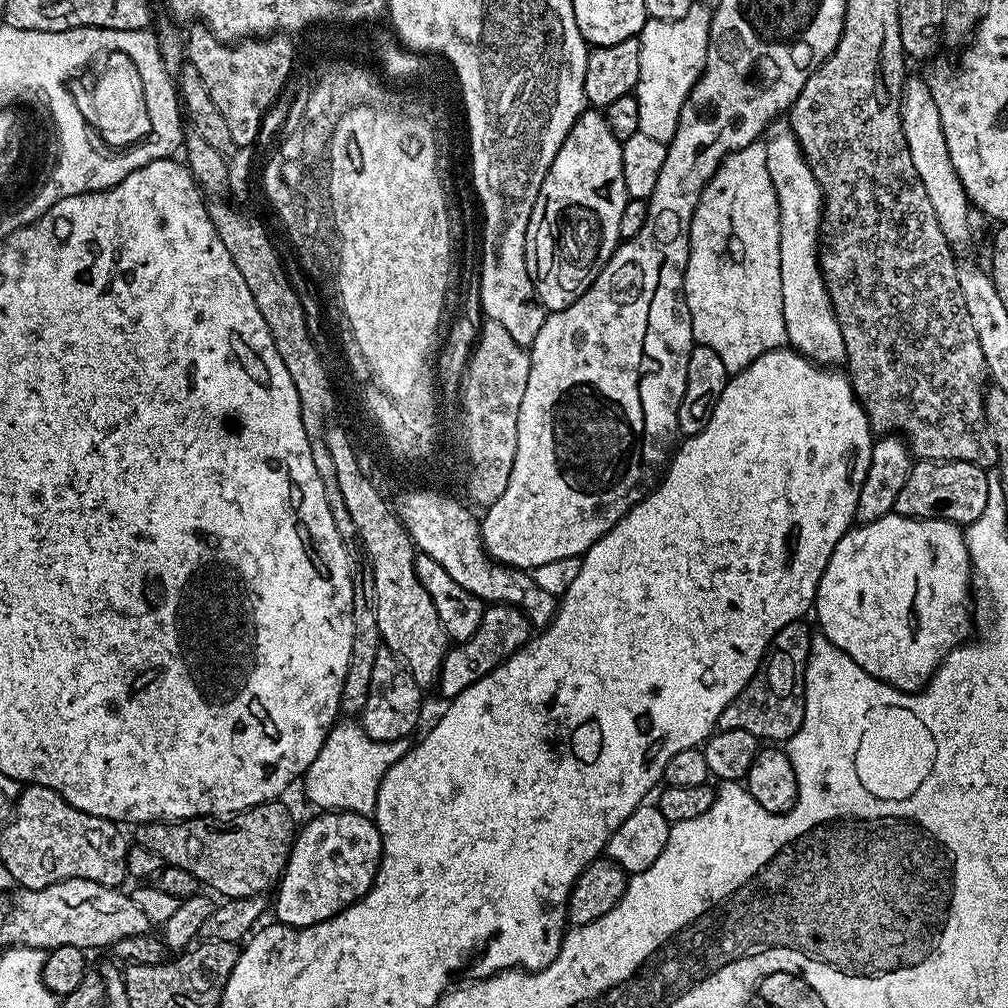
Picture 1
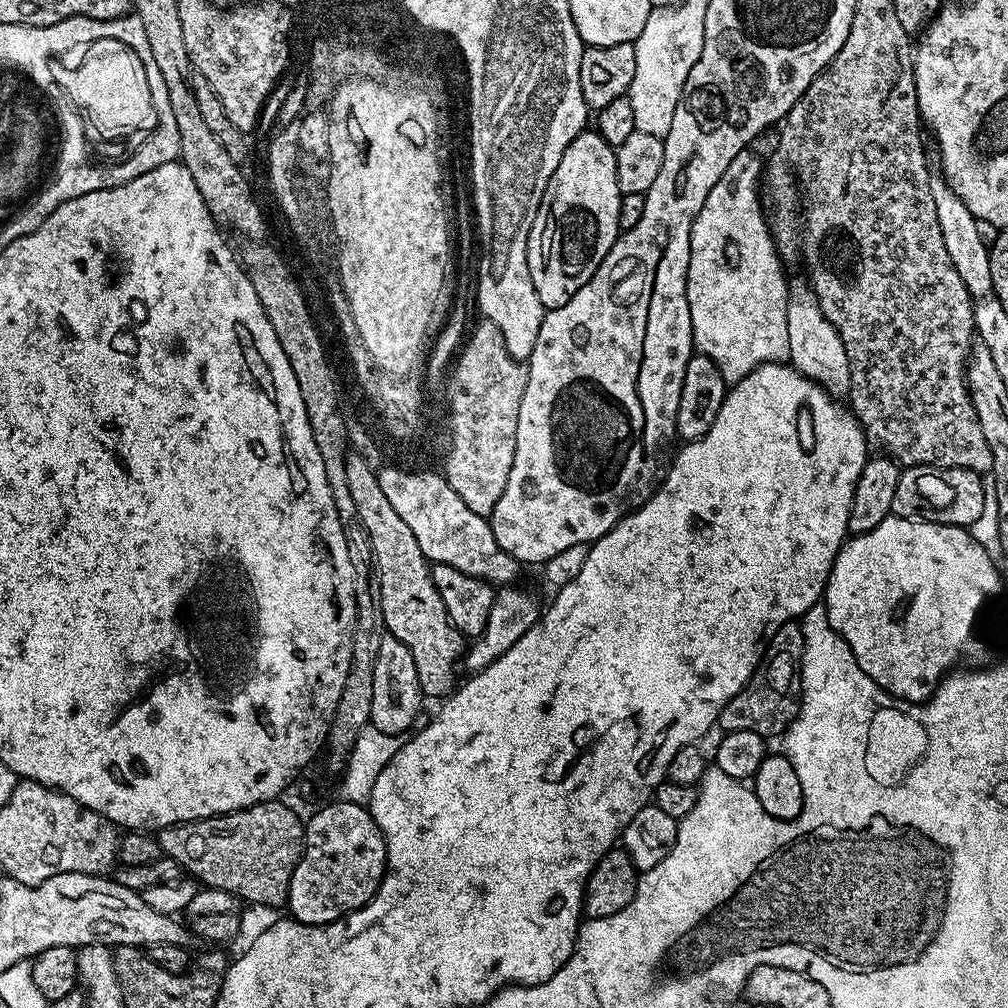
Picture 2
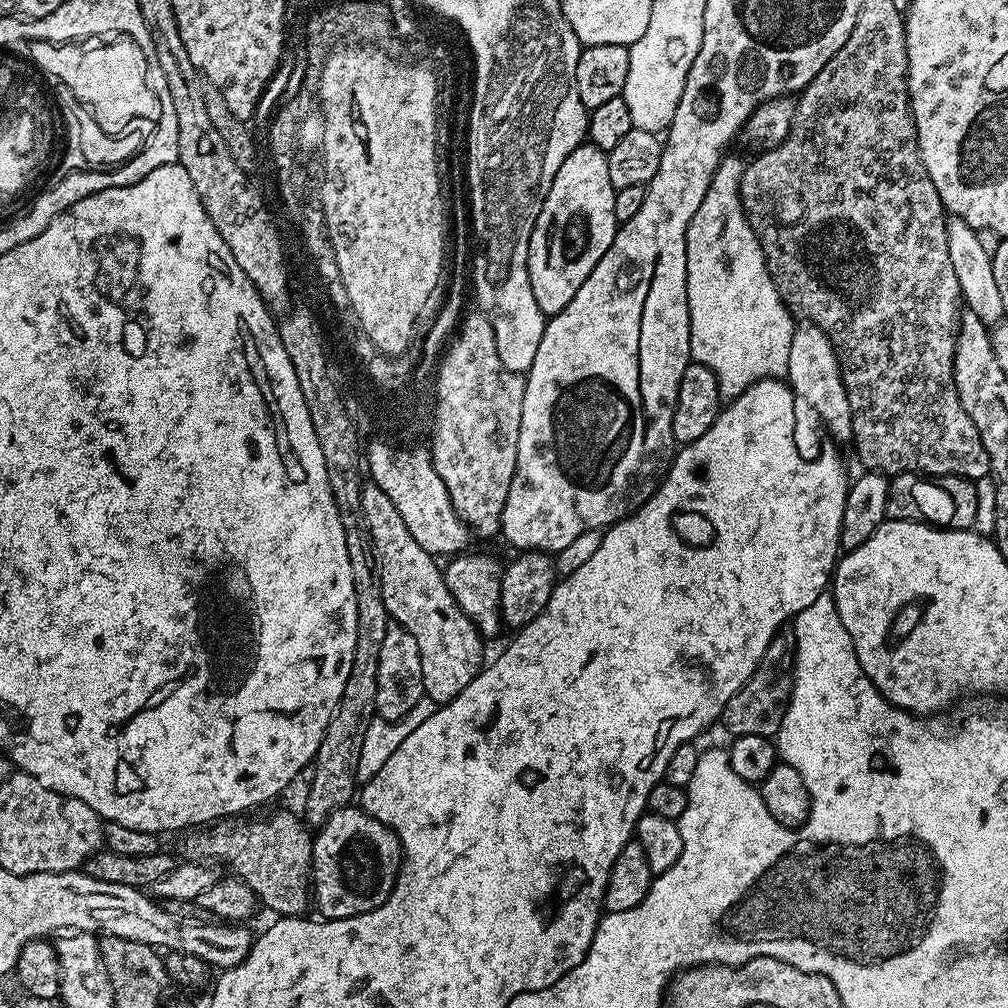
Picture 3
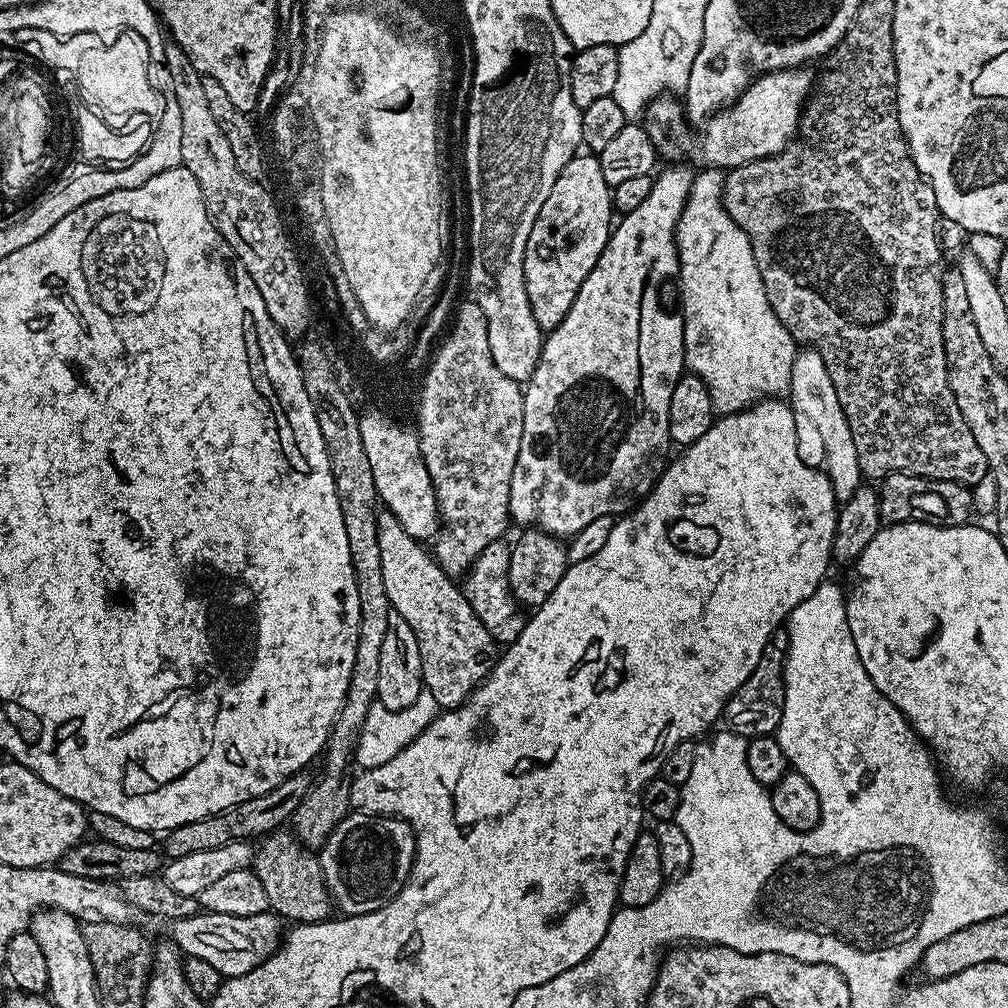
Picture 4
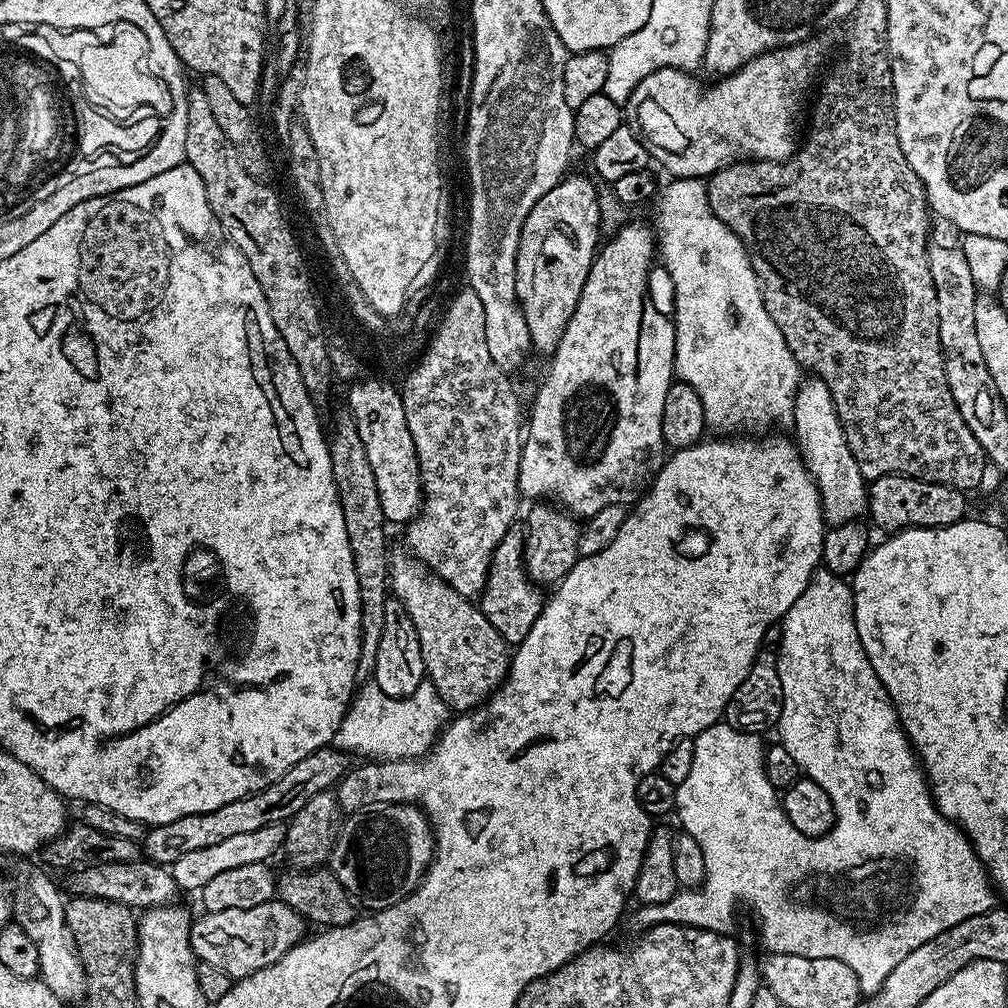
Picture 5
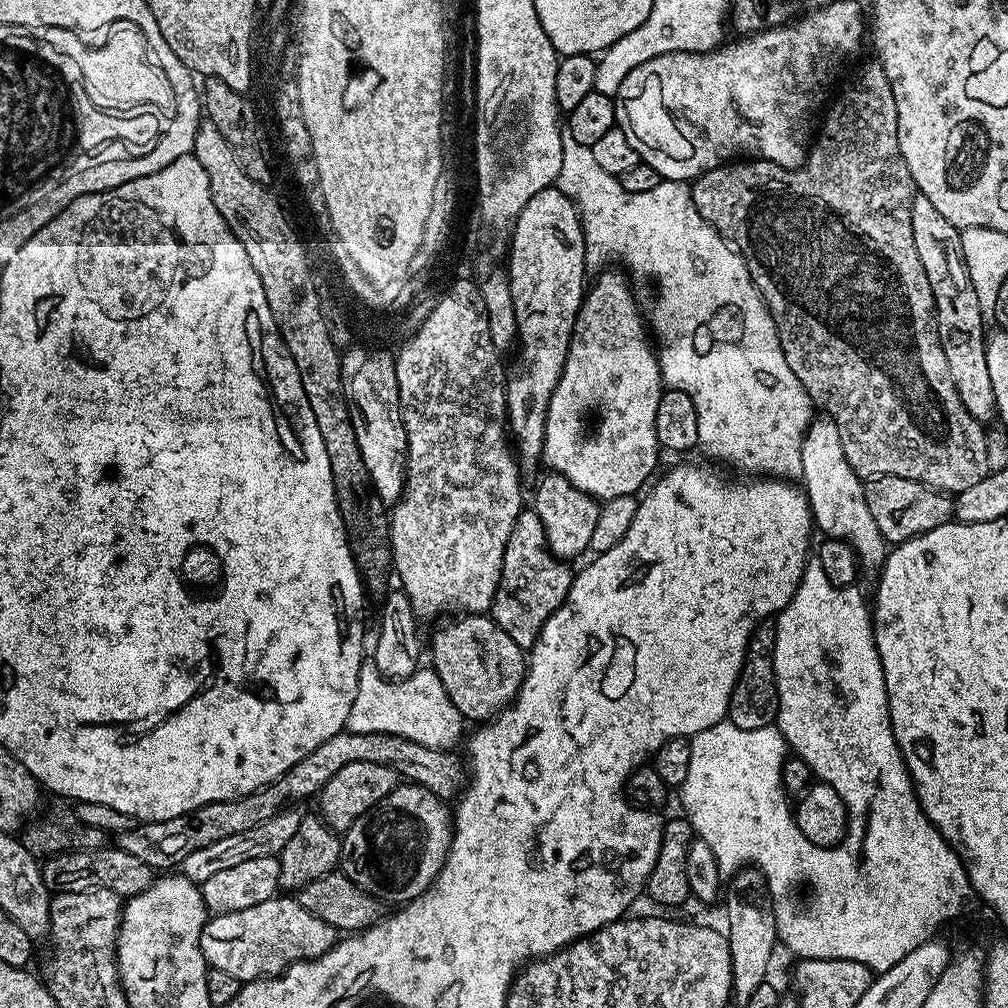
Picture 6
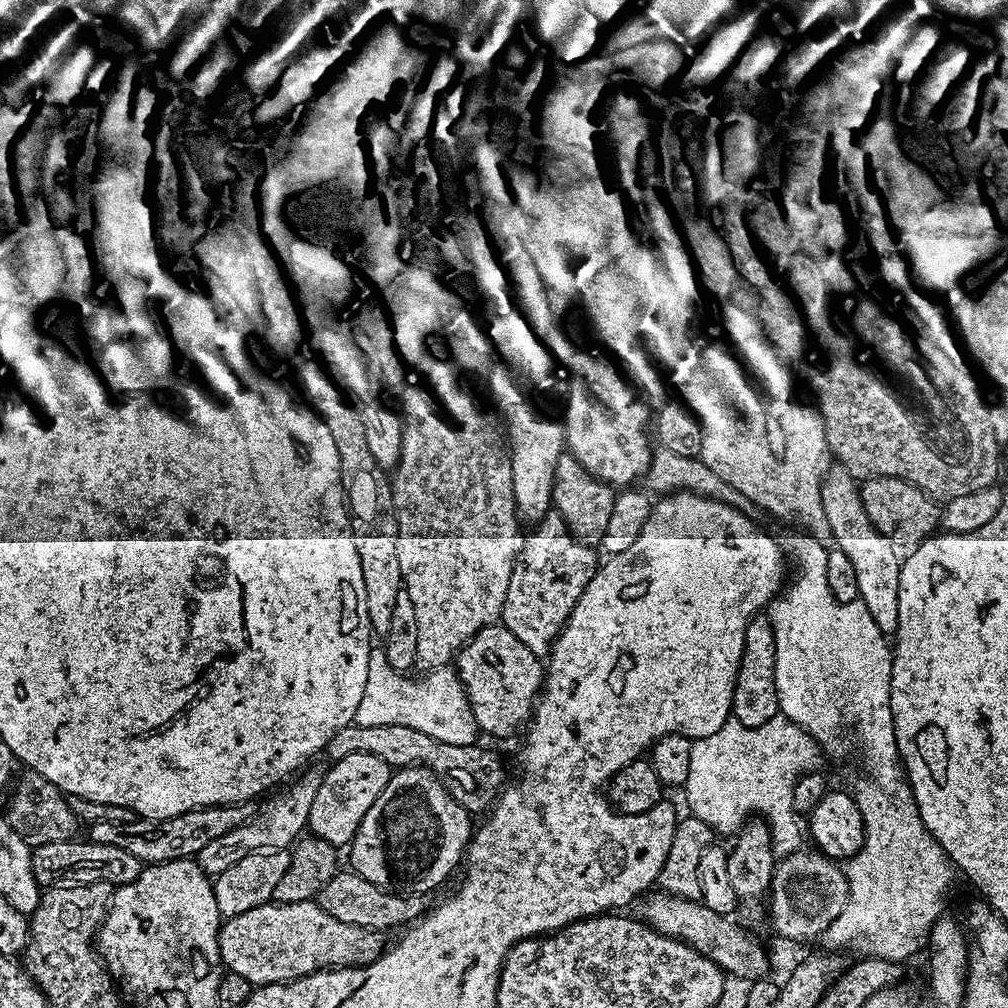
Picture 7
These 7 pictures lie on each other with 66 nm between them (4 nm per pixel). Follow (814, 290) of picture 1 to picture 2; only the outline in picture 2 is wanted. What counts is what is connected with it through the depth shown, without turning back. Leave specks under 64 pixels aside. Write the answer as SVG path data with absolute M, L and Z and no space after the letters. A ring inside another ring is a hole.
M789 283L788 286L788 305L786 306L786 334L788 335L788 355L791 367L801 372L807 380L812 381L813 385L819 386L833 398L847 397L848 387L850 386L850 362L846 358L846 346L842 346L842 338L838 330L822 314L820 303L811 287L807 283Z

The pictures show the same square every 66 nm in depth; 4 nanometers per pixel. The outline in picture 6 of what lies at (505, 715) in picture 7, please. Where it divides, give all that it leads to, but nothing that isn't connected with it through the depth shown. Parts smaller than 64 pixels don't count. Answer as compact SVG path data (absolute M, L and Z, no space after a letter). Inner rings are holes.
M460 614L452 620L436 637L432 640L432 661L430 661L431 667L438 674L438 678L442 678L442 684L446 686L446 690L450 694L450 698L454 702L454 706L458 706L458 710L469 721L476 720L475 722L487 722L492 719L493 716L499 716L500 711L508 707L509 704L515 700L518 690L522 686L524 681L524 674L526 671L526 652L525 649L518 646L518 642L514 642L514 638L510 638L510 634L506 634L506 630L502 630L502 626L498 626L496 621L492 619L488 614Z

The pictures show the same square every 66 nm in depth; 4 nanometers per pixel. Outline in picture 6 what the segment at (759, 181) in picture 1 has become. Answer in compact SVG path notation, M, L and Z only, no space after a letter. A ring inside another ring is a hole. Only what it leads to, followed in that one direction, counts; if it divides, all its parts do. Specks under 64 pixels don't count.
M567 130L562 131L562 170L558 174L555 187L559 188L562 194L571 196L576 202L577 210L580 211L580 222L584 226L585 261L592 263L593 260L596 264L604 264L607 260L621 260L622 263L629 264L636 272L645 272L648 276L656 276L656 284L660 287L660 301L657 302L656 309L652 312L652 320L650 316L650 324L654 332L654 327L656 327L656 332L660 335L660 344L658 340L660 378L665 389L673 388L690 394L690 398L694 402L694 410L698 410L699 447L704 448L706 455L713 456L716 460L725 460L726 463L733 464L740 472L752 472L748 474L756 478L775 478L792 482L803 477L804 434L814 419L813 397L808 395L802 382L798 382L794 370L790 370L790 366L782 354L780 339L776 333L776 323L772 321L772 315L768 313L760 291L756 289L756 284L752 281L752 275L746 262L727 240L723 240L716 233L714 226L706 223L702 214L698 214L692 201L691 187L684 182L662 182L658 186L654 186L654 190L646 190L642 194L630 194L623 188L617 177L611 176L609 172L602 170L602 166L598 166L591 147L574 142L574 138Z

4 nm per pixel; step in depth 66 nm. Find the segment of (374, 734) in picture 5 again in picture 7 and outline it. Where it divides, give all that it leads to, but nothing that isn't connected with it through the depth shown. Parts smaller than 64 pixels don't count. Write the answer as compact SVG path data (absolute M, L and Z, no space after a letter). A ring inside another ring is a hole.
M373 647L369 669L366 670L366 691L362 694L362 702L358 702L355 723L362 726L410 726L450 746L477 743L478 729L470 710L468 693L464 683L460 681L460 673L455 667L445 666L431 669L427 675L425 680L420 680L417 684L396 684L398 674L386 662L383 647Z

